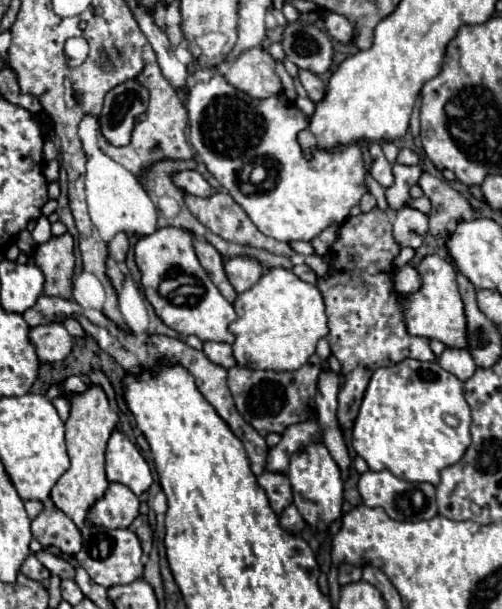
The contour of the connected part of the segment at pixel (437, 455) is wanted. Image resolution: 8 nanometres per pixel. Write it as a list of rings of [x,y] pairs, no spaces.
[[[407,358],[395,366],[387,366],[387,368],[379,368],[373,372],[371,376],[371,382],[365,390],[365,396],[363,396],[363,402],[361,402],[361,408],[359,408],[359,414],[357,414],[357,420],[353,424],[353,448],[357,452],[357,456],[361,456],[367,464],[369,464],[369,470],[373,472],[379,472],[379,470],[389,470],[391,474],[395,474],[397,478],[405,480],[405,482],[429,482],[429,484],[439,484],[441,480],[441,470],[447,468],[447,466],[453,466],[455,462],[459,462],[467,450],[467,446],[471,444],[471,434],[469,434],[469,428],[471,428],[471,412],[469,412],[469,406],[463,398],[463,382],[459,382],[459,378],[447,370],[443,370],[439,366],[439,362],[421,362],[421,360],[413,360],[413,358]]]

